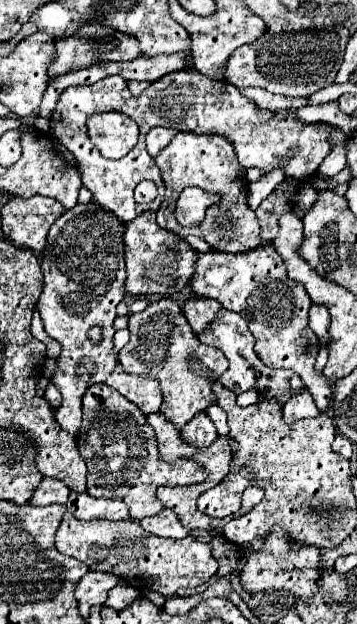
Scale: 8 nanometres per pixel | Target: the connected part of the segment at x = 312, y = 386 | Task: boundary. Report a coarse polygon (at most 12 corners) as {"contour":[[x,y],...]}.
{"contour":[[273,245],[201,253],[191,289],[241,313],[267,367],[293,369],[319,411],[311,299]]}

